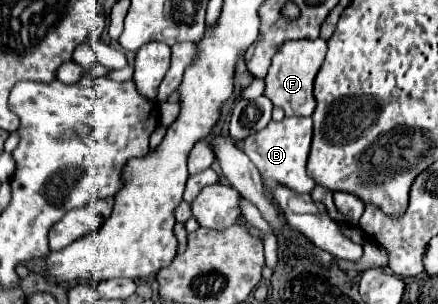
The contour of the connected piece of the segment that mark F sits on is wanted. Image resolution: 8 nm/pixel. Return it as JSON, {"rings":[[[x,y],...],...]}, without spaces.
{"rings":[[[321,37],[315,41],[301,39],[301,41],[285,41],[281,49],[275,53],[273,63],[269,67],[269,73],[265,77],[265,97],[273,101],[273,105],[281,107],[287,117],[307,117],[315,109],[315,97],[313,97],[313,81],[317,71],[321,69],[327,53],[327,41]]]}

